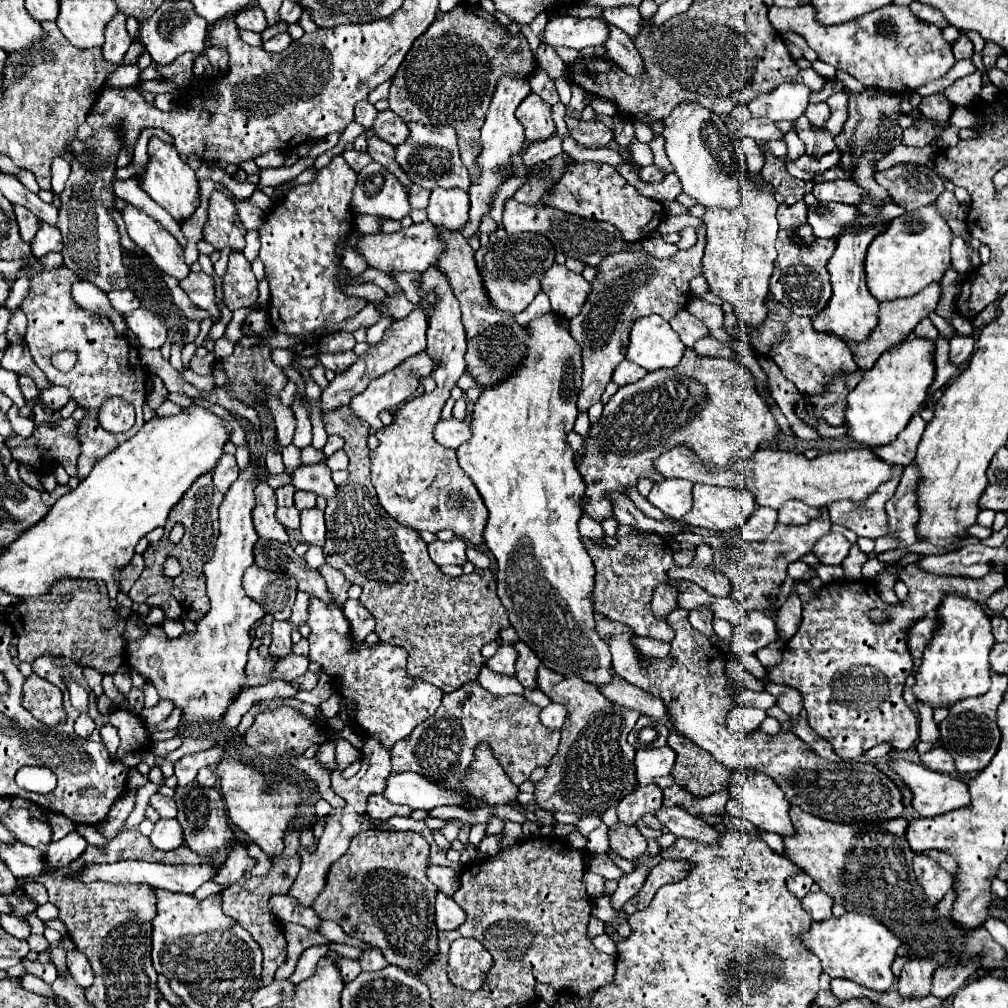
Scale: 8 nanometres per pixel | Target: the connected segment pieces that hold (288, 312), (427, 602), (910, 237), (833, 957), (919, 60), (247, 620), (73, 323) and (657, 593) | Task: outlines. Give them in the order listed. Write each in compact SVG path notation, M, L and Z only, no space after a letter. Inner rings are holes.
M341 154L335 156L313 182L291 190L283 202L275 204L265 224L259 228L259 258L265 264L265 276L271 286L269 318L277 332L303 336L305 342L315 342L321 338L315 334L321 326L327 322L339 324L361 312L367 304L361 298L341 292L339 284L347 284L343 276L353 274L335 260L335 246L347 236L353 224L351 192L355 180L357 172L349 168Z
M341 408L339 412L329 412L323 416L323 424L327 434L337 434L345 440L345 452L349 456L349 478L343 482L335 496L327 500L325 520L327 520L327 542L323 546L327 564L345 572L347 580L359 584L363 588L359 602L371 612L375 618L375 632L379 642L399 646L407 650L407 674L411 678L423 680L441 688L443 692L453 692L463 686L467 680L477 680L479 670L483 666L481 648L499 638L499 632L509 626L507 612L497 598L497 584L491 570L475 570L469 576L451 578L437 570L427 554L427 544L421 540L419 532L395 522L377 500L377 492L371 484L371 460L369 460L369 430L371 426L361 420L349 408Z
M935 204L917 208L889 222L889 228L881 232L869 246L865 258L867 286L869 292L879 300L895 300L905 296L915 296L927 284L939 282L951 264L951 228L945 218L937 212Z
M845 912L839 918L831 916L823 922L813 922L803 936L807 948L819 956L823 972L831 978L847 978L875 990L887 990L893 986L895 976L891 972L891 964L901 940L873 916Z
M889 4L887 8L869 12L859 20L825 26L815 18L811 6L791 8L769 8L769 20L777 32L795 30L805 38L807 46L817 52L819 60L835 66L837 70L849 72L861 84L879 88L883 92L915 92L923 84L945 76L955 64L951 46L943 40L941 30L933 24L917 20L909 6Z
M251 456L251 464L241 470L239 478L231 484L227 490L221 506L219 506L219 538L217 538L217 548L213 558L205 564L205 578L207 578L207 594L211 596L211 610L209 614L199 620L197 632L195 634L183 634L177 640L169 640L163 632L161 626L151 626L147 628L145 636L137 642L131 642L127 646L127 662L153 686L157 688L161 698L169 698L175 702L175 706L183 708L183 718L185 718L185 728L195 730L199 724L213 724L217 722L229 704L237 698L241 692L241 684L245 680L245 664L247 664L247 652L251 648L251 638L249 638L249 628L259 622L265 612L255 604L251 598L245 596L241 580L245 570L255 562L253 558L253 546L257 542L257 532L253 528L253 518L251 512L255 508L255 480L259 480L261 472L261 458Z
M67 266L51 272L41 272L35 278L31 278L31 288L25 300L21 302L21 310L27 316L27 332L25 332L25 344L31 350L31 356L35 364L45 372L47 380L55 386L65 386L71 392L71 398L77 402L77 406L85 408L85 418L77 424L77 440L81 444L81 454L77 460L77 478L85 480L95 466L95 462L113 448L117 448L121 442L135 436L135 432L141 430L145 424L143 420L143 404L147 394L147 374L139 360L137 348L121 334L115 332L111 320L105 314L87 314L89 310L83 310L75 304L71 296L71 286L79 282L81 278L71 272ZM61 350L71 350L77 354L77 362L69 372L61 372L51 364L51 356ZM111 396L121 396L129 402L133 402L137 412L137 422L129 432L113 434L101 428L97 420L97 410L103 404L103 400Z
M659 584L653 590L653 600L651 600L651 612L655 618L665 620L669 616L669 612L673 612L675 608L679 608L677 602L677 586L675 584Z

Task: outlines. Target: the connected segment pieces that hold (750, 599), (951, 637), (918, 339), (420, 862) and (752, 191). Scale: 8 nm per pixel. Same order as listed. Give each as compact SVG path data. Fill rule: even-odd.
M827 506L819 508L819 514L821 516L817 520L811 520L809 524L803 524L803 526L787 528L783 524L777 524L765 542L751 542L745 552L739 552L739 558L733 564L725 562L723 552L715 552L715 570L723 572L733 584L731 598L739 600L739 604L743 604L743 608L747 612L751 612L751 610L765 612L765 608L769 606L767 592L771 592L773 588L783 584L789 562L795 562L801 556L805 556L807 552L811 552L811 548L815 546L815 540L829 534L829 528L831 528L829 508Z
M947 596L939 606L939 618L943 622L925 648L923 664L915 672L915 684L911 690L915 700L929 704L931 708L951 708L965 698L983 696L991 688L989 652L995 638L991 632L991 620L985 616L981 604L963 596Z
M909 334L897 348L883 352L871 370L863 374L863 380L847 398L847 428L849 436L861 444L881 446L897 438L897 434L909 424L911 416L927 400L927 390L935 380L935 342L917 334Z
M363 832L355 836L349 850L331 864L325 888L313 902L313 910L321 920L333 920L339 924L347 936L361 938L367 944L379 948L389 964L417 972L423 968L423 964L427 964L427 960L435 958L437 948L437 930L433 924L437 888L427 878L427 860L429 844L417 832Z
M745 176L741 180L741 204L735 210L723 210L709 206L705 210L703 222L707 228L707 244L703 256L703 276L707 278L709 290L721 300L735 306L737 316L749 324L759 326L765 320L765 300L769 294L769 278L777 258L775 240L777 240L777 202L775 196L759 182Z

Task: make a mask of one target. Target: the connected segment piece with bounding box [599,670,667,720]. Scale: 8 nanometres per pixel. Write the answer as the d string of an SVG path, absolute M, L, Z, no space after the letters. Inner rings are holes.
M611 670L611 680L607 684L601 684L599 690L611 702L617 702L617 704L623 704L625 708L637 710L643 716L649 716L653 720L665 720L667 718L667 710L663 708L663 700L657 700L657 696L651 696L649 692L643 692L641 688L627 684L613 670Z

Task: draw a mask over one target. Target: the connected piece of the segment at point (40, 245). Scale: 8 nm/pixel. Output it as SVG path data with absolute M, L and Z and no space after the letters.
M41 224L35 240L31 242L31 250L35 252L37 258L43 258L49 252L61 252L63 250L61 232L57 228L51 228L51 224Z

